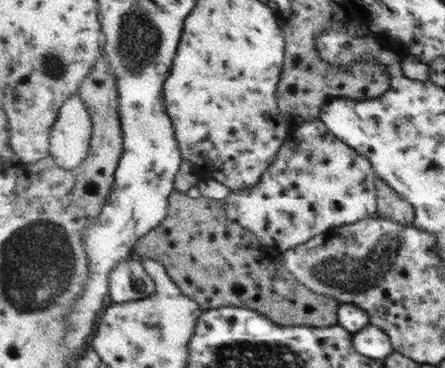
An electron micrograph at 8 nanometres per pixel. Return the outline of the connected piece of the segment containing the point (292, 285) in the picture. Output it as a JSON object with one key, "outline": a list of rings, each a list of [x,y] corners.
{"outline":[[[175,191],[169,197],[169,212],[167,220],[165,220],[159,227],[156,227],[156,229],[154,229],[151,233],[148,233],[147,236],[142,236],[136,242],[134,249],[135,253],[143,261],[156,260],[162,262],[167,267],[167,272],[170,274],[170,277],[180,286],[183,293],[187,294],[194,301],[201,304],[201,308],[203,310],[218,309],[223,308],[224,306],[240,306],[241,308],[250,308],[259,311],[261,314],[268,316],[275,322],[278,321],[280,323],[280,321],[282,321],[285,325],[290,326],[322,325],[322,327],[330,327],[338,325],[339,309],[342,303],[334,297],[314,293],[311,289],[308,289],[306,285],[302,285],[302,282],[298,281],[295,278],[295,275],[292,275],[292,273],[289,272],[289,269],[285,266],[284,261],[281,261],[281,252],[276,248],[270,249],[269,247],[262,245],[262,243],[260,243],[260,238],[254,235],[254,233],[250,233],[248,229],[242,229],[238,223],[228,220],[228,217],[226,216],[226,206],[224,205],[224,200],[212,199],[202,195],[197,198],[192,198],[186,196],[183,192]]]}

